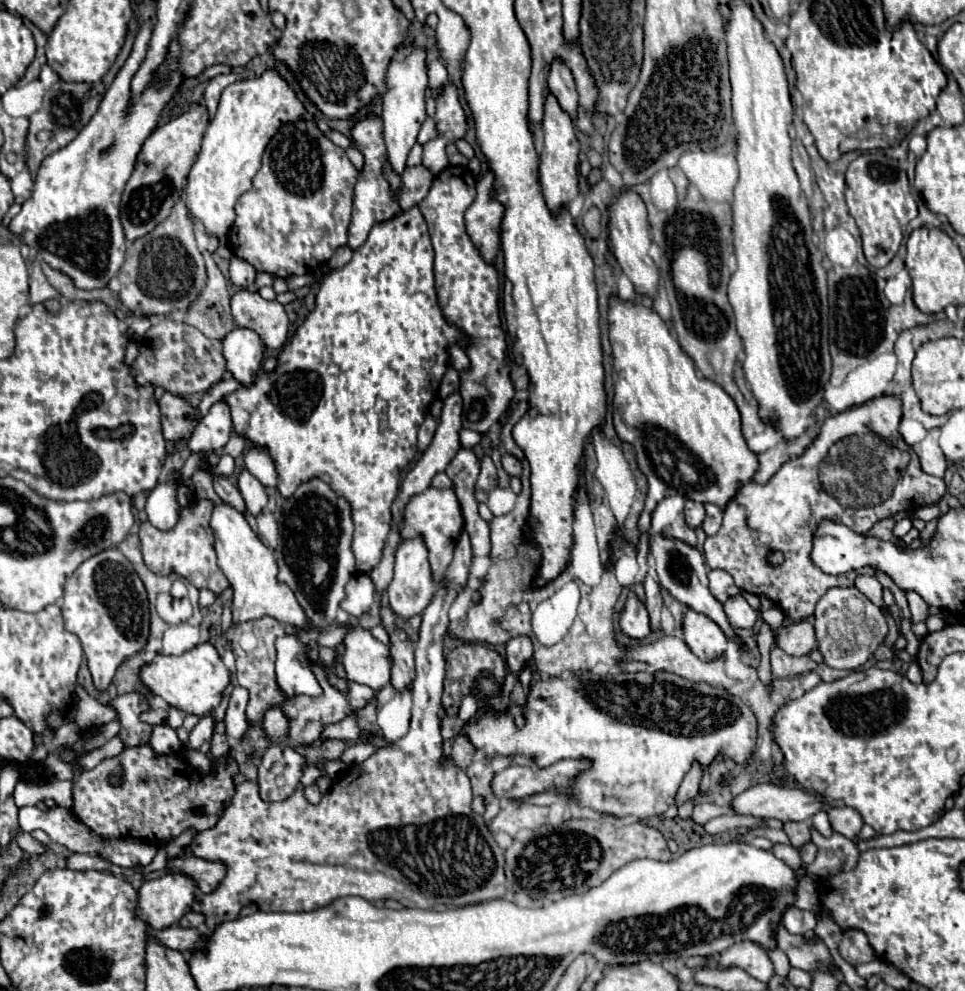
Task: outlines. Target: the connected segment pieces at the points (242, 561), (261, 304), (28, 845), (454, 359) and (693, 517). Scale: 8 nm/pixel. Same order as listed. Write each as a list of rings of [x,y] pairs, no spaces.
[[[220,503],[212,511],[210,527],[216,537],[218,565],[234,591],[232,623],[244,623],[244,621],[252,621],[252,619],[270,615],[286,625],[302,625],[302,621],[306,621],[302,607],[298,605],[294,593],[290,593],[290,589],[286,589],[286,585],[278,585],[278,581],[276,581],[278,565],[274,561],[274,555],[258,539],[258,535],[250,529],[244,515],[240,511],[236,511],[234,507]]]
[[[242,289],[234,293],[230,307],[234,325],[256,331],[268,349],[282,349],[288,341],[290,321],[278,301],[266,301],[258,293]]]
[[[18,829],[18,833],[14,835],[14,841],[16,841],[16,843],[20,845],[20,849],[26,851],[26,853],[34,853],[34,855],[36,855],[36,853],[44,853],[44,849],[46,849],[44,843],[32,839],[32,835],[26,833],[26,831],[22,831],[22,829]]]
[[[450,345],[448,347],[448,355],[450,355],[452,367],[456,367],[458,371],[468,369],[468,357],[466,357],[466,353],[464,353],[464,349],[460,345]]]
[[[686,499],[684,515],[686,515],[686,523],[688,523],[692,529],[696,529],[696,527],[700,527],[702,521],[704,521],[704,505]]]

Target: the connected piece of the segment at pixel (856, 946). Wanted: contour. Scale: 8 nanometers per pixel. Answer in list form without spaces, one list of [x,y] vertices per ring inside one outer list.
[[[850,931],[842,935],[842,941],[838,943],[838,951],[842,955],[842,959],[850,965],[860,965],[860,963],[868,963],[874,961],[874,949],[870,949],[866,935],[862,931]]]

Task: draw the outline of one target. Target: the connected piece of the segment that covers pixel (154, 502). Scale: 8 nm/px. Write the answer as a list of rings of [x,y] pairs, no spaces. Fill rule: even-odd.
[[[168,481],[168,483],[156,485],[148,495],[148,501],[146,501],[148,521],[160,531],[170,531],[180,519],[176,489],[178,489],[178,481]]]

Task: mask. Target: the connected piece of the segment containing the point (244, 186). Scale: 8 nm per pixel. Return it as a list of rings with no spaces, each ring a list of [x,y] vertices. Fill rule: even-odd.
[[[266,71],[258,79],[236,81],[224,89],[218,111],[210,121],[202,149],[188,173],[186,209],[188,215],[204,225],[208,235],[224,239],[236,217],[234,205],[238,197],[252,189],[252,177],[260,169],[260,157],[270,137],[280,129],[282,121],[308,117],[302,103],[276,71]]]

